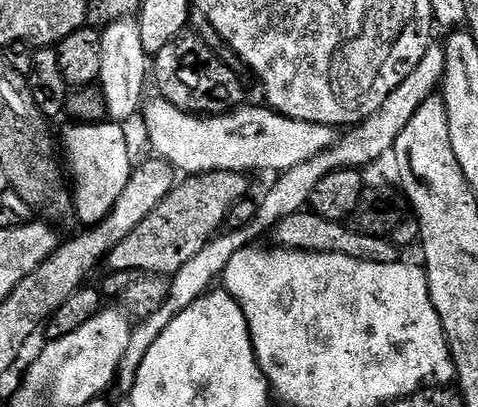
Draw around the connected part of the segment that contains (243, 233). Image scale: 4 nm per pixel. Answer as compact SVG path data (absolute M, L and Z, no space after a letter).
M422 64L414 72L405 75L403 81L397 83L398 86L389 95L386 94L383 97L380 105L369 113L371 115L354 132L346 135L345 138L343 135L336 145L326 152L322 152L310 160L302 160L300 164L294 164L289 170L283 171L277 177L280 179L265 192L264 199L259 199L256 214L249 225L229 229L229 234L224 232L213 238L206 244L206 248L202 248L202 252L198 252L181 270L171 275L171 296L165 297L162 305L153 309L152 313L140 322L141 326L137 325L135 327L135 345L146 348L164 331L164 327L168 325L170 319L175 318L181 310L186 309L195 298L200 298L203 294L209 293L211 286L208 285L215 278L217 281L223 275L226 264L230 264L230 256L234 256L234 252L243 250L245 246L260 240L260 237L267 230L269 233L282 220L301 213L309 205L312 193L316 191L318 180L322 180L327 174L332 174L336 170L361 169L379 158L383 152L393 149L396 145L397 136L410 122L411 116L426 99L435 95L443 81L445 67L443 65L428 65Z

